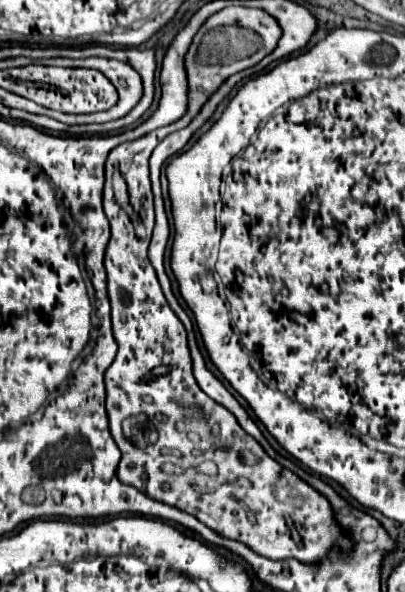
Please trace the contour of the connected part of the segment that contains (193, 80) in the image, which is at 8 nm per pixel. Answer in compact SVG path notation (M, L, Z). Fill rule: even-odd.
M266 51L254 53L246 59L226 59L222 61L222 71L204 71L204 77L188 77L192 101L188 113L180 121L160 127L136 141L118 145L108 155L104 213L110 221L112 237L106 249L104 265L108 273L112 330L118 343L114 363L118 365L110 365L105 372L106 411L110 419L110 433L122 451L116 473L122 483L136 487L156 501L194 515L214 533L240 541L266 559L298 559L304 565L320 565L334 549L342 555L350 553L354 549L352 535L336 521L332 503L322 493L312 489L286 467L278 465L252 435L240 429L236 417L228 413L228 409L212 401L206 393L200 393L200 387L192 377L192 357L186 341L186 329L170 309L156 271L148 259L148 245L154 227L148 159L154 147L166 135L190 125L212 93L216 93L230 75L254 67L264 55ZM114 173L120 173L126 183L126 205L116 201ZM140 413L152 417L158 431L158 443L144 449L130 443L122 433L122 421ZM158 413L166 415L166 421L158 421ZM202 461L214 461L218 465L218 473L212 477L196 477L196 465ZM234 497L250 509L256 523L250 523L246 509L240 507Z

